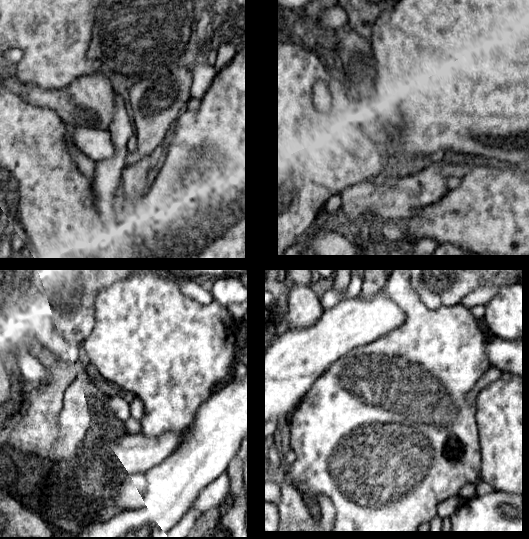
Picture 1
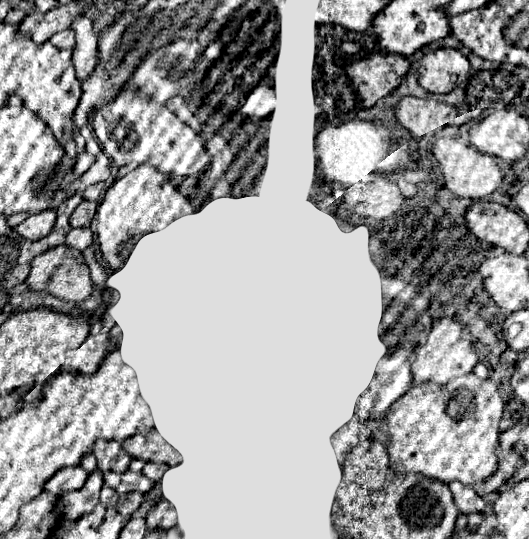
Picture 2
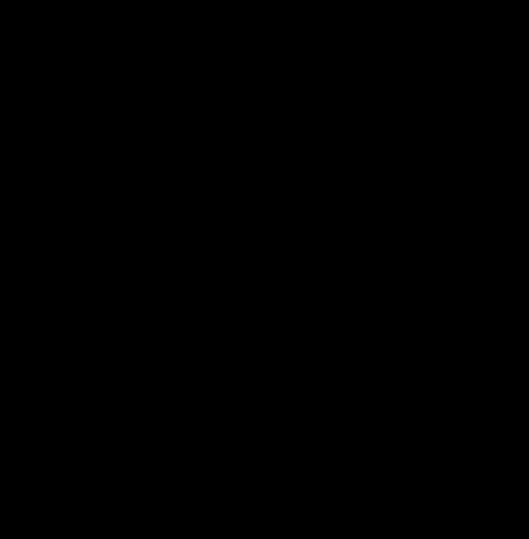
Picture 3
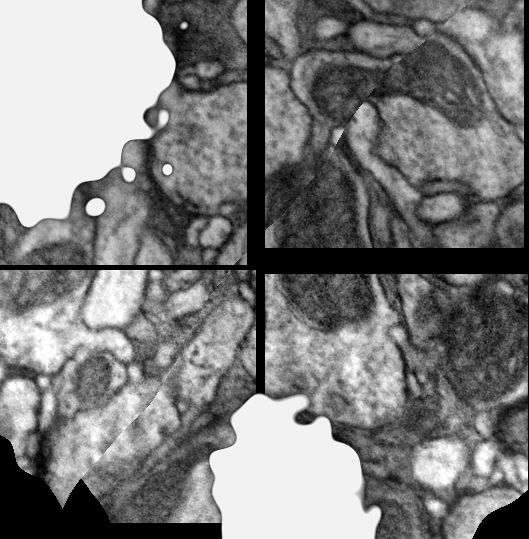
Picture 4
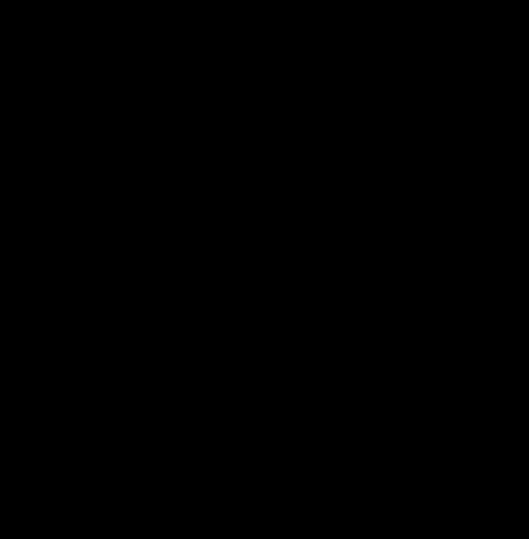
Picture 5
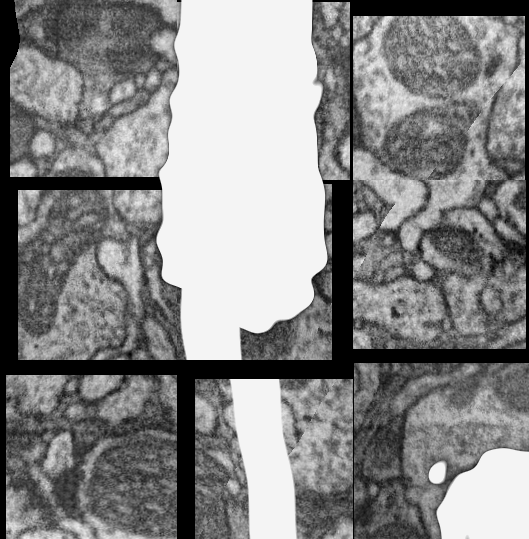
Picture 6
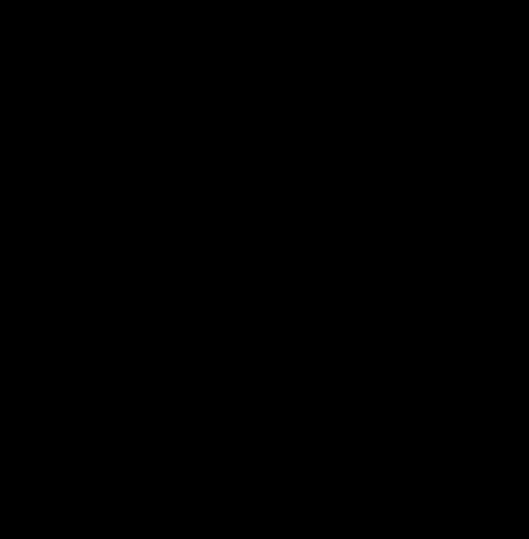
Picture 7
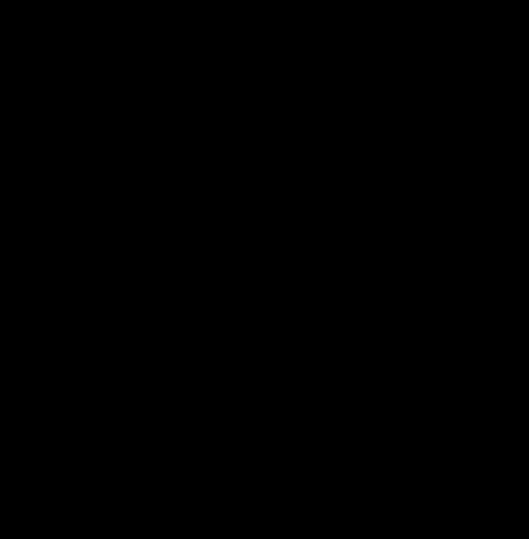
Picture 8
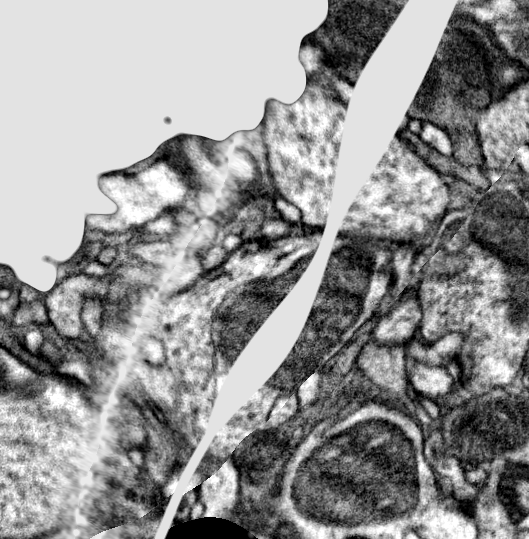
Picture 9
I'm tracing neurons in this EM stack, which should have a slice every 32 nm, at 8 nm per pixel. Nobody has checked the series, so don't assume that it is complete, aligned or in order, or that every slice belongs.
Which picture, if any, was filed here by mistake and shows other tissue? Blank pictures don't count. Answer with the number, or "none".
2

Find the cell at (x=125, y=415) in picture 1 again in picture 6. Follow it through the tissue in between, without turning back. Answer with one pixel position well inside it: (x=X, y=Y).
(x=123, y=90)

